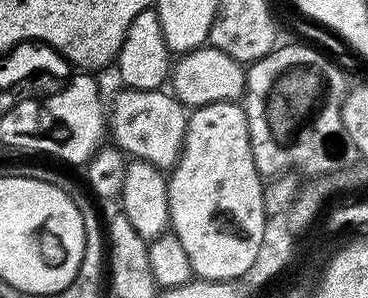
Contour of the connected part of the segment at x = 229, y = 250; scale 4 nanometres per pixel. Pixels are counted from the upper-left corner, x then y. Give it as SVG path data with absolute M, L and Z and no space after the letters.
M236 101L209 103L188 115L186 137L180 160L172 169L167 182L169 226L181 241L189 257L192 273L203 280L217 282L238 281L251 267L257 265L266 220L263 178L256 170L248 130L246 109Z

